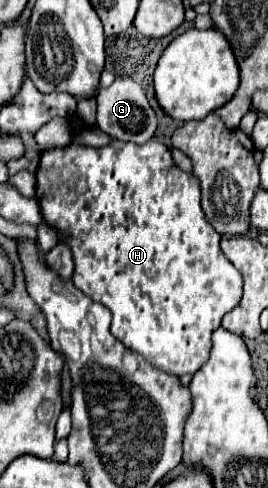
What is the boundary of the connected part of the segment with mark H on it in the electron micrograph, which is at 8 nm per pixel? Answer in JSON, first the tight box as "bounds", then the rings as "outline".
{"bounds":[37,139,243,375],"outline":[[[113,139],[111,145],[101,147],[101,149],[91,149],[91,147],[79,147],[79,145],[67,145],[67,147],[57,147],[57,149],[49,149],[41,155],[41,163],[37,169],[37,199],[41,205],[41,213],[43,219],[49,227],[61,231],[67,239],[65,243],[71,247],[73,251],[73,261],[75,261],[75,271],[73,271],[73,285],[83,291],[87,297],[99,301],[101,305],[105,305],[111,315],[113,315],[113,323],[111,323],[111,333],[115,339],[119,339],[127,349],[141,353],[141,357],[149,363],[153,363],[155,367],[167,371],[167,373],[175,373],[175,375],[185,375],[185,373],[197,373],[209,359],[209,351],[211,351],[211,333],[221,325],[221,319],[225,313],[229,313],[243,295],[243,279],[241,273],[225,259],[221,247],[219,247],[219,239],[221,235],[217,231],[213,231],[211,223],[207,223],[203,211],[201,211],[201,193],[199,193],[199,183],[193,175],[181,171],[171,153],[167,151],[167,147],[157,141],[157,139],[149,139],[143,145],[135,145],[135,143],[123,143]]]}

